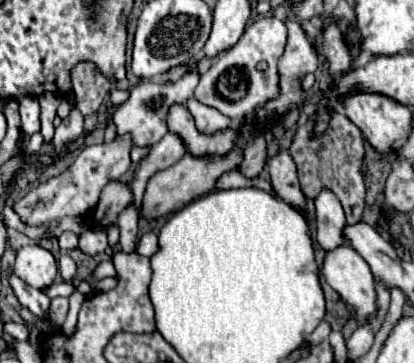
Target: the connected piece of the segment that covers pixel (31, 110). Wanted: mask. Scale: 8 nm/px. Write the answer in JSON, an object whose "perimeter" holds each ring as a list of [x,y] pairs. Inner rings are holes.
{"perimeter":[[[36,97],[20,99],[20,117],[22,117],[22,131],[26,135],[34,135],[40,131],[40,107]]]}

